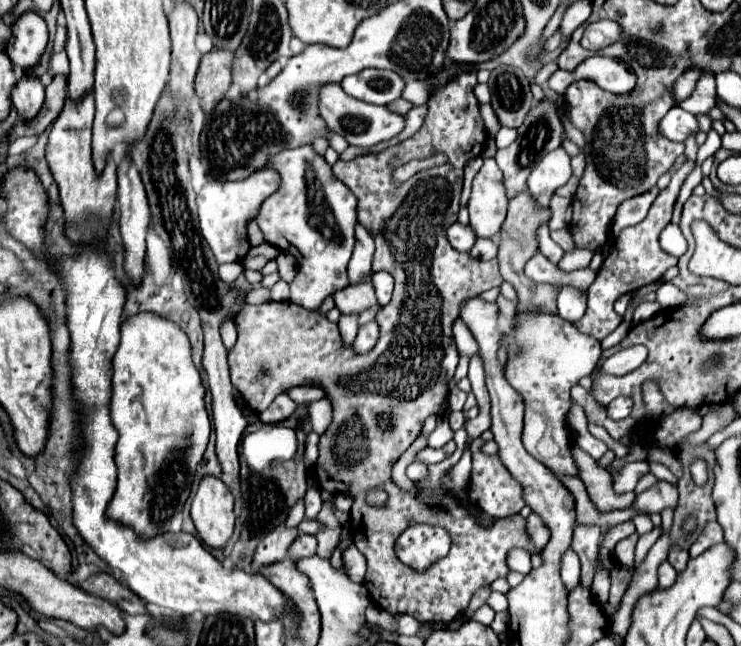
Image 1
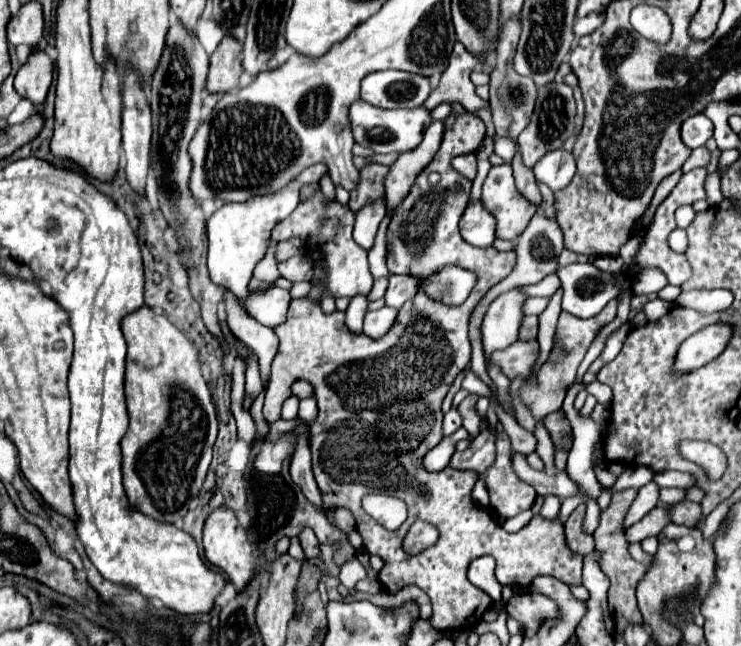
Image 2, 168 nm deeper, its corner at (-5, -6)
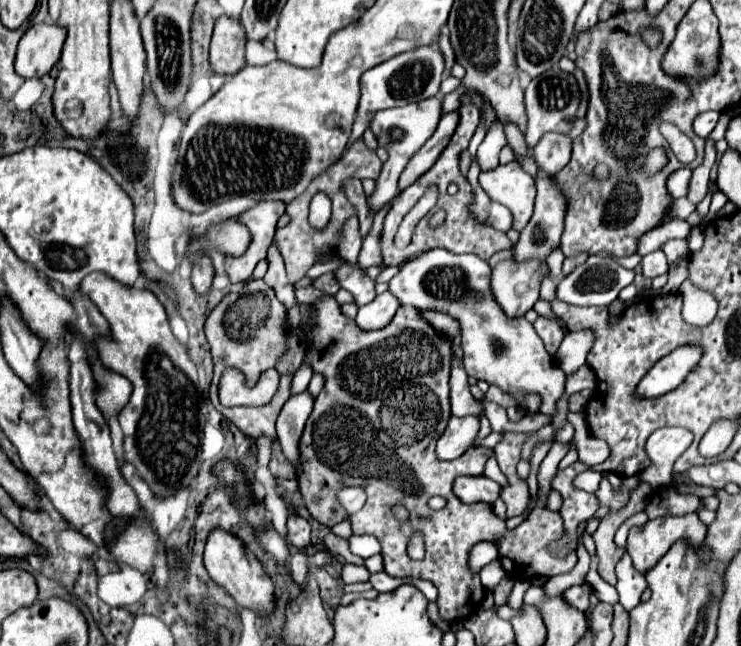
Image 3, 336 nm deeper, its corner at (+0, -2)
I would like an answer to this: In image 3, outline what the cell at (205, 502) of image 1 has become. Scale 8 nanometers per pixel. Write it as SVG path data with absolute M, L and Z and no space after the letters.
M216 527L216 531L208 535L204 547L204 565L210 577L222 585L240 607L252 609L260 615L266 615L274 609L274 585L270 577L266 577L262 563L244 547L244 543L240 543L240 539L236 539L236 535L228 535L228 531L220 531L220 527Z

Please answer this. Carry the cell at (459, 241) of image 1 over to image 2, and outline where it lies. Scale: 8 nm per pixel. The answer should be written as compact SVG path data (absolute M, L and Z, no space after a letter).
M481 199L467 205L459 229L467 243L473 243L475 247L489 247L495 241L495 217L489 215L489 211L483 207Z

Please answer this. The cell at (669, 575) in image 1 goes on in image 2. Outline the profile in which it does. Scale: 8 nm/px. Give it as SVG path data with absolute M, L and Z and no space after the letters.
M629 543L629 553L631 553L631 557L635 559L635 561L641 561L641 563L645 563L645 565L649 565L651 561L653 561L653 557L651 555L647 555L647 553L643 553L643 549L641 549L641 543Z

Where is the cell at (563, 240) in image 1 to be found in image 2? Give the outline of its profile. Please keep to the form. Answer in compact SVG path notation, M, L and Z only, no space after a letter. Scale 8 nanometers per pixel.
M563 251L561 257L559 257L559 267L571 265L571 263L575 263L575 261L583 263L583 261L589 261L589 257L587 257L587 255L577 255L577 253L573 253L573 251Z

